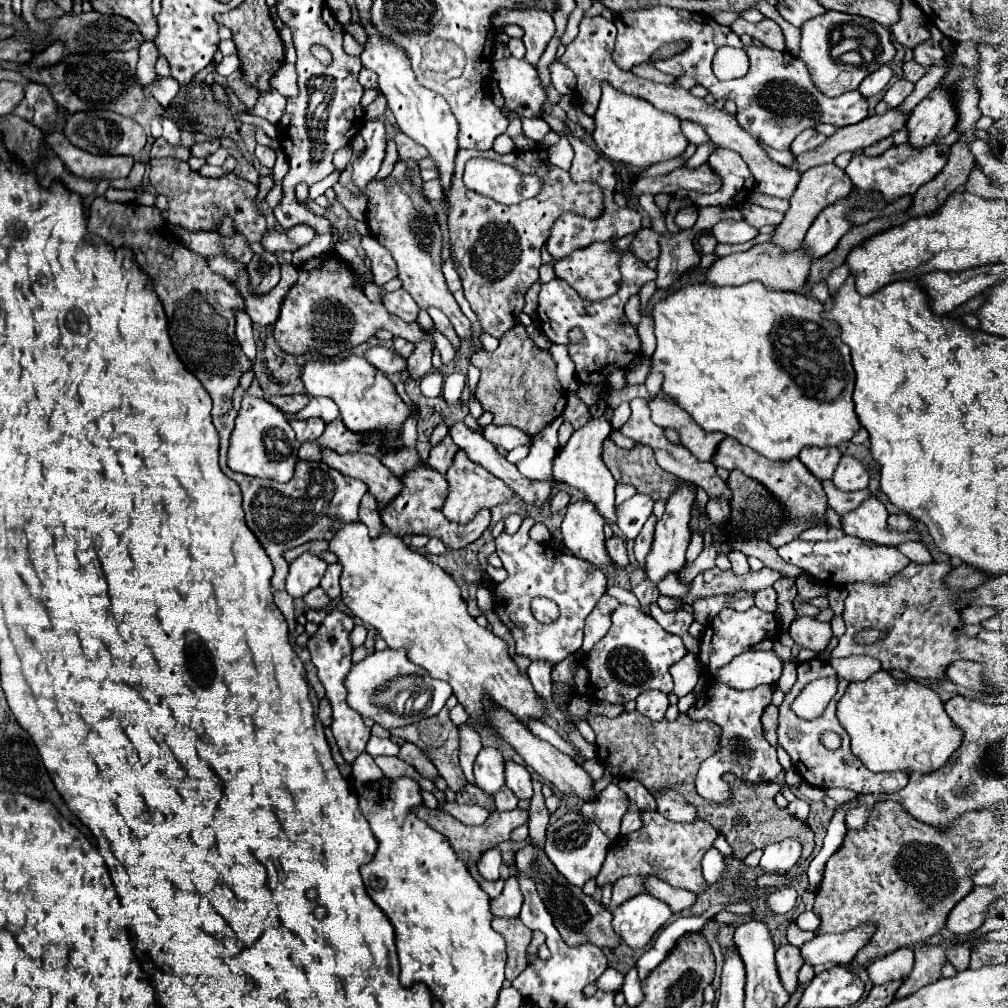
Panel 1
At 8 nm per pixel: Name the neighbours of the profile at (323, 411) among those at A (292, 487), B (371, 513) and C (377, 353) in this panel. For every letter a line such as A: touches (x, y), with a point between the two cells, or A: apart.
A: apart
B: apart
C: apart

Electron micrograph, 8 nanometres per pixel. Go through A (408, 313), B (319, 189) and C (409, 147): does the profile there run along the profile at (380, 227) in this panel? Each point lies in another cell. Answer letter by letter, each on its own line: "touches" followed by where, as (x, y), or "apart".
A: touches (412, 297)
B: apart
C: touches (408, 158)

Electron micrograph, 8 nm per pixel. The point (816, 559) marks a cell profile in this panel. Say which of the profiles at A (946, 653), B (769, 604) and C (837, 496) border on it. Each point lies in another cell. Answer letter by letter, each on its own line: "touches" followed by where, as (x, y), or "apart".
A: touches (879, 582)
B: apart
C: apart

